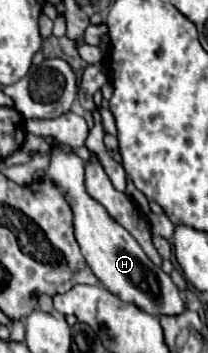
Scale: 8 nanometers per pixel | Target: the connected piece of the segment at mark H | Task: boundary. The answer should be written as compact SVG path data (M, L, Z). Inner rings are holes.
M52 145L46 177L56 183L56 187L64 195L64 201L72 209L74 235L82 249L82 255L108 291L116 293L124 301L138 305L142 311L152 313L154 317L178 315L184 311L184 299L180 297L180 291L172 283L172 279L146 257L136 239L132 239L132 235L108 215L104 205L96 203L96 199L88 195L84 187L84 161L76 153L66 153L60 147Z

